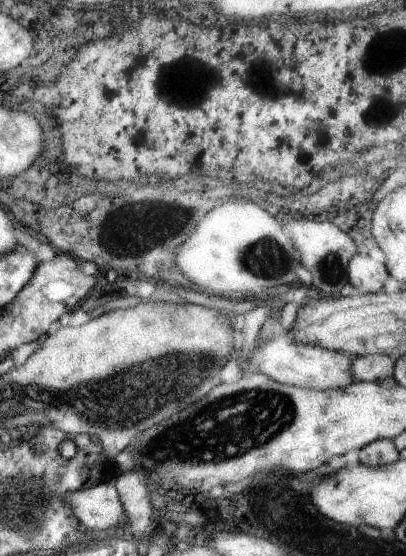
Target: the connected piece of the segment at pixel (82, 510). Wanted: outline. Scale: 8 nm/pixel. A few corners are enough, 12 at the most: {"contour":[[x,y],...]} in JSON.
{"contour":[[105,480],[67,492],[69,506],[86,529],[115,528],[129,520],[114,483]]}

